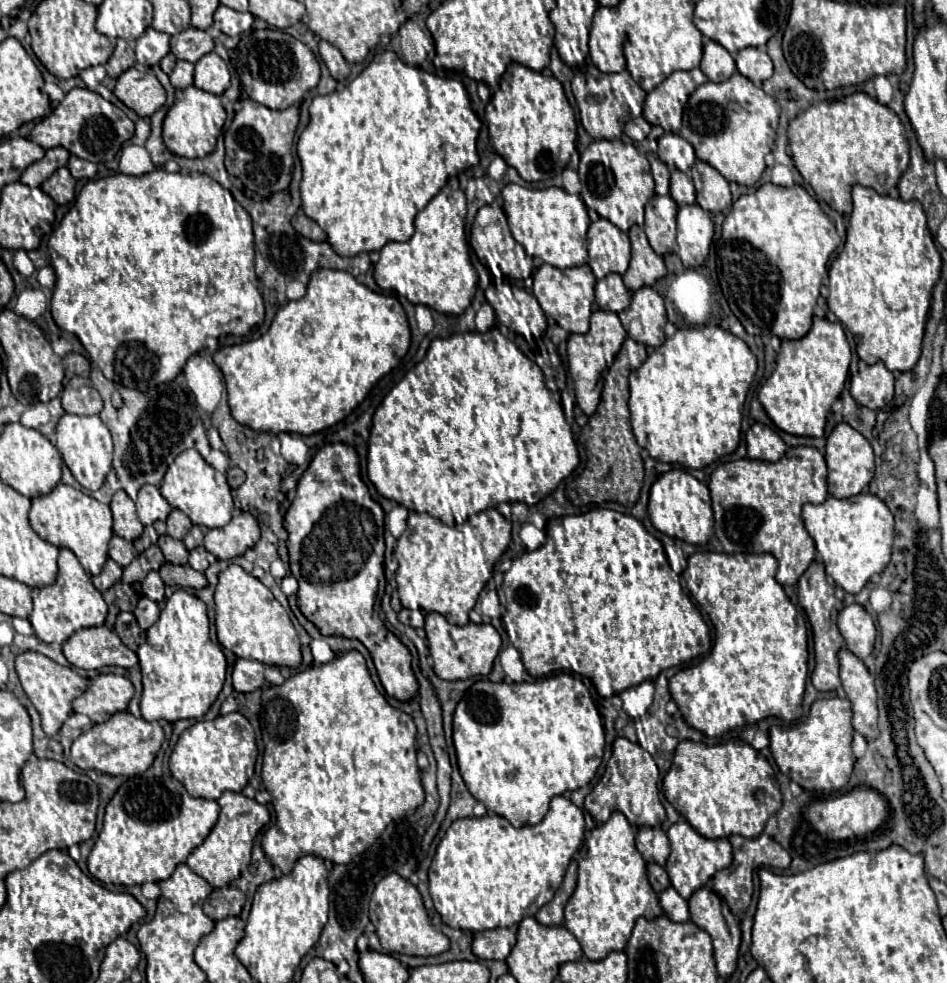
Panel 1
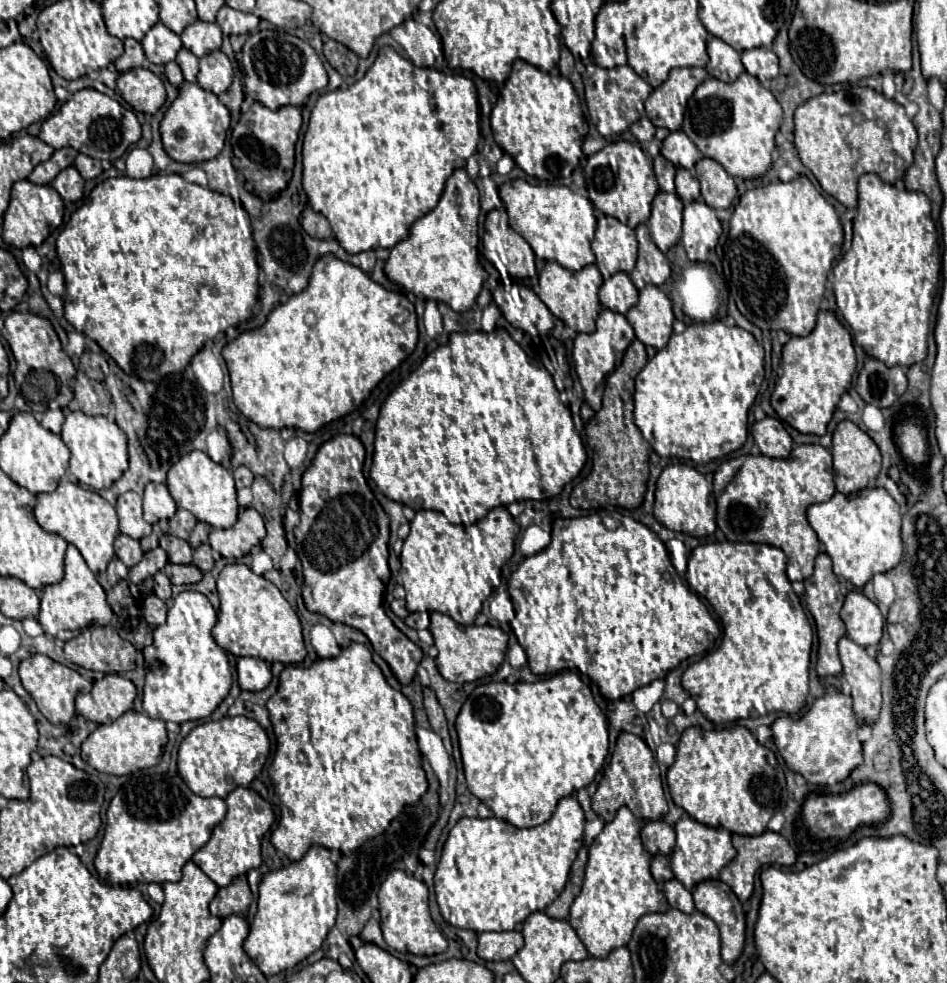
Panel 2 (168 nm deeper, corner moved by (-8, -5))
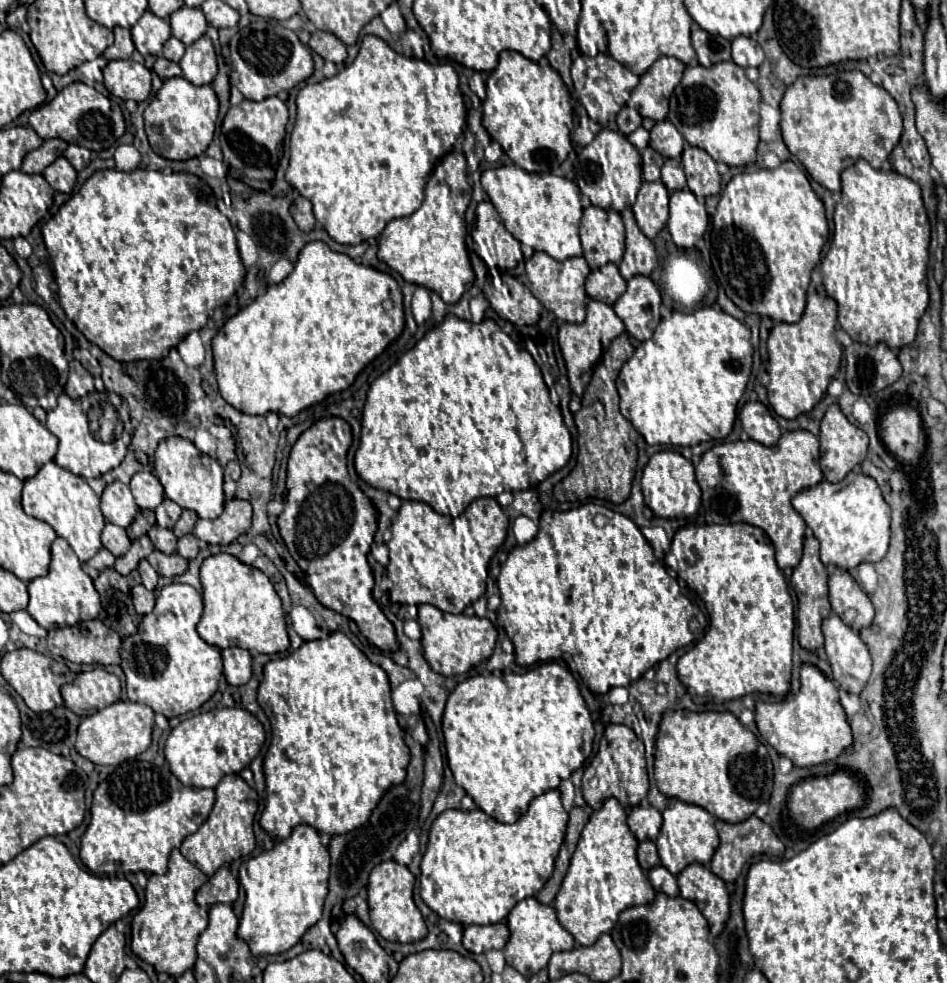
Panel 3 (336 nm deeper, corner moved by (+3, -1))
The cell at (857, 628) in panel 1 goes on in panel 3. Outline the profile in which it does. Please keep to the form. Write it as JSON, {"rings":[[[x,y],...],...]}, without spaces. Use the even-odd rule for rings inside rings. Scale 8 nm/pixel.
{"rings":[[[838,568],[834,572],[834,576],[830,576],[828,586],[830,586],[832,612],[836,616],[842,618],[846,610],[854,610],[856,612],[856,618],[850,622],[850,628],[854,632],[860,632],[862,628],[872,624],[872,618],[874,618],[872,602],[846,570]]]}

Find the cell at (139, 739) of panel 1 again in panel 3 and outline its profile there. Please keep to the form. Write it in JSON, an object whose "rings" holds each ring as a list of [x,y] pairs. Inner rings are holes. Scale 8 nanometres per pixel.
{"rings":[[[114,702],[104,710],[84,718],[78,726],[78,740],[76,752],[100,766],[118,766],[128,758],[136,758],[138,754],[146,752],[152,742],[152,726],[154,726],[154,712],[150,706],[136,704],[136,702]]]}

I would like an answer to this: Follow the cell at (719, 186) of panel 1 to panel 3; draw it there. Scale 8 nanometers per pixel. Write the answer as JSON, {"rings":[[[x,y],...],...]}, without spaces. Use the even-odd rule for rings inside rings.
{"rings":[[[686,144],[682,152],[682,166],[686,170],[688,188],[696,198],[716,196],[720,192],[718,164],[710,158],[708,152]]]}

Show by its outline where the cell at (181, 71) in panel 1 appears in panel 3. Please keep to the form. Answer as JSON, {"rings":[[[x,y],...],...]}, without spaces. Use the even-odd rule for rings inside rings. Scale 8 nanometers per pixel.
{"rings":[[[170,38],[166,44],[164,44],[164,50],[162,50],[162,56],[172,60],[172,62],[180,62],[180,58],[184,56],[184,44],[176,38]]]}

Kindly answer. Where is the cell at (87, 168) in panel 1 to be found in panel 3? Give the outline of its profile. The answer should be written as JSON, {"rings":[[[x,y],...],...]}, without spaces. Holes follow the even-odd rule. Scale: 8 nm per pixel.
{"rings":[[[70,144],[64,152],[64,158],[68,158],[68,162],[76,170],[84,170],[90,164],[90,150],[82,148],[82,146],[76,146],[76,144]]]}

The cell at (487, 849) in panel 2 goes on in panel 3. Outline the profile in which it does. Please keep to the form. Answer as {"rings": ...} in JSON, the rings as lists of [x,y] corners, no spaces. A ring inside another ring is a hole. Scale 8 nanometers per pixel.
{"rings":[[[550,790],[536,796],[530,802],[528,812],[514,824],[502,824],[482,810],[446,810],[442,812],[432,828],[426,854],[422,858],[420,870],[420,896],[422,900],[444,920],[470,926],[470,924],[496,924],[506,920],[508,912],[524,898],[536,896],[544,882],[554,872],[554,862],[558,850],[564,842],[568,824],[568,812],[560,802],[560,792]]]}

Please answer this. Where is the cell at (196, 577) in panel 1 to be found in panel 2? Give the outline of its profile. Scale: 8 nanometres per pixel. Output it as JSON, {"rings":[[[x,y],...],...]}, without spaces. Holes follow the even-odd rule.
{"rings":[[[169,562],[163,572],[173,584],[197,584],[203,578],[203,572],[193,564],[173,564]]]}

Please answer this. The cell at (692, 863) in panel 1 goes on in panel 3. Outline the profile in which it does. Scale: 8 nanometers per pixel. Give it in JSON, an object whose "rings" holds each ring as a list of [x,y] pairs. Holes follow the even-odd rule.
{"rings":[[[680,800],[670,802],[670,808],[666,808],[662,816],[664,816],[664,824],[662,824],[660,836],[656,840],[662,866],[670,874],[678,876],[690,864],[710,864],[716,848],[720,846],[720,838],[714,828],[716,818],[710,812],[706,812],[704,808],[692,806],[692,804],[680,802]]]}

